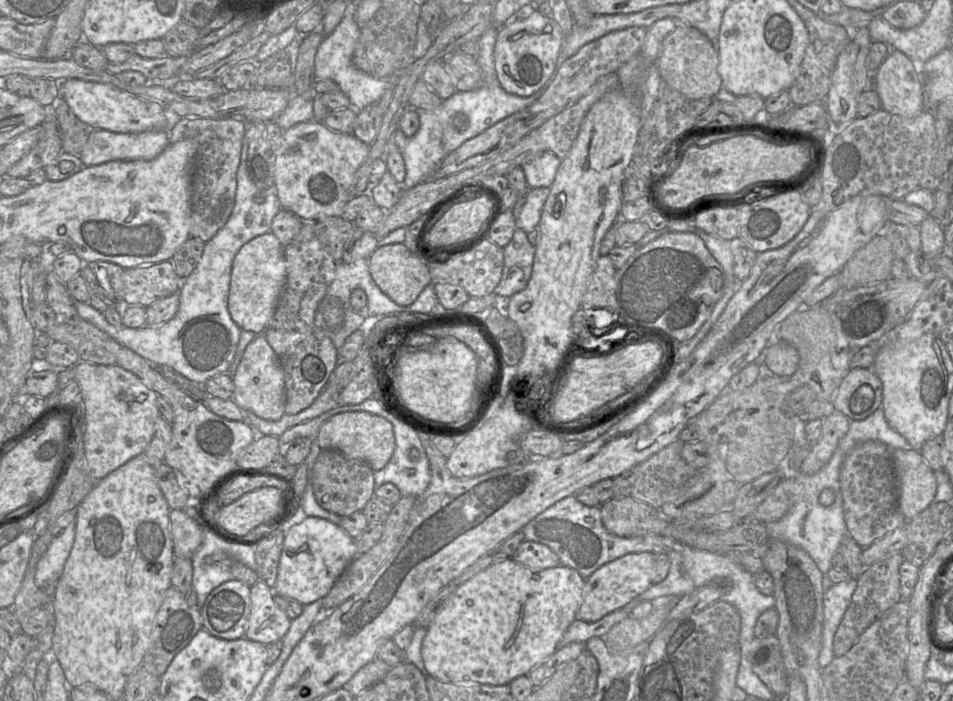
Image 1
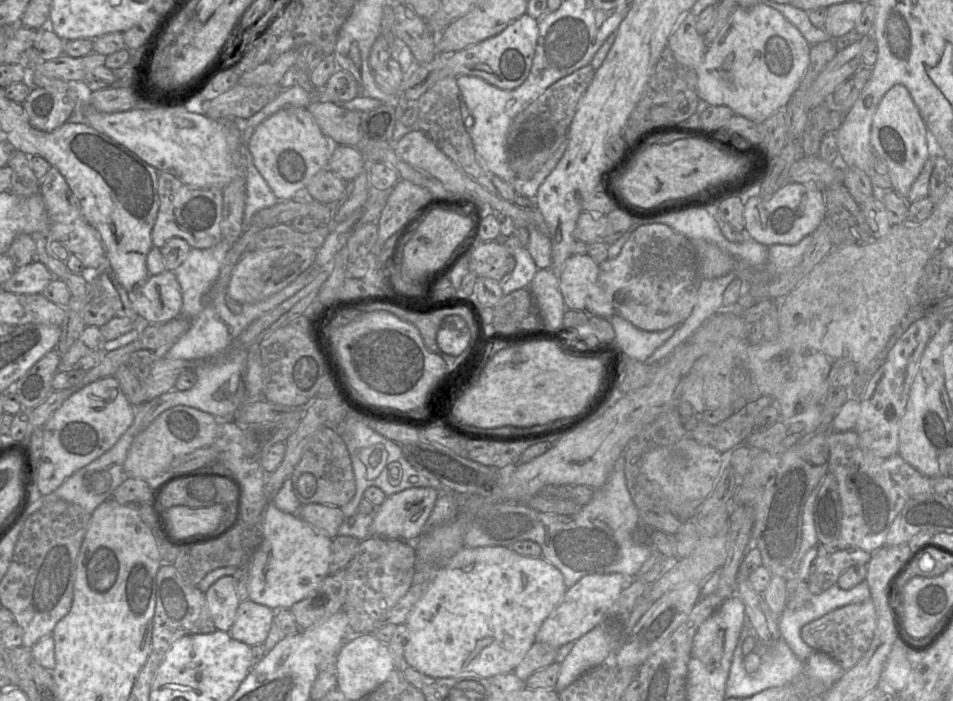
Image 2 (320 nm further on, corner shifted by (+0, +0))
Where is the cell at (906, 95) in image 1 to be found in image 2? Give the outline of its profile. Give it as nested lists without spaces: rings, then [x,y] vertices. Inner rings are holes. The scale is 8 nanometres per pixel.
[[[894,85],[881,99],[873,116],[870,142],[874,152],[888,167],[892,188],[907,198],[912,184],[933,152],[933,146],[927,125],[904,85]]]

